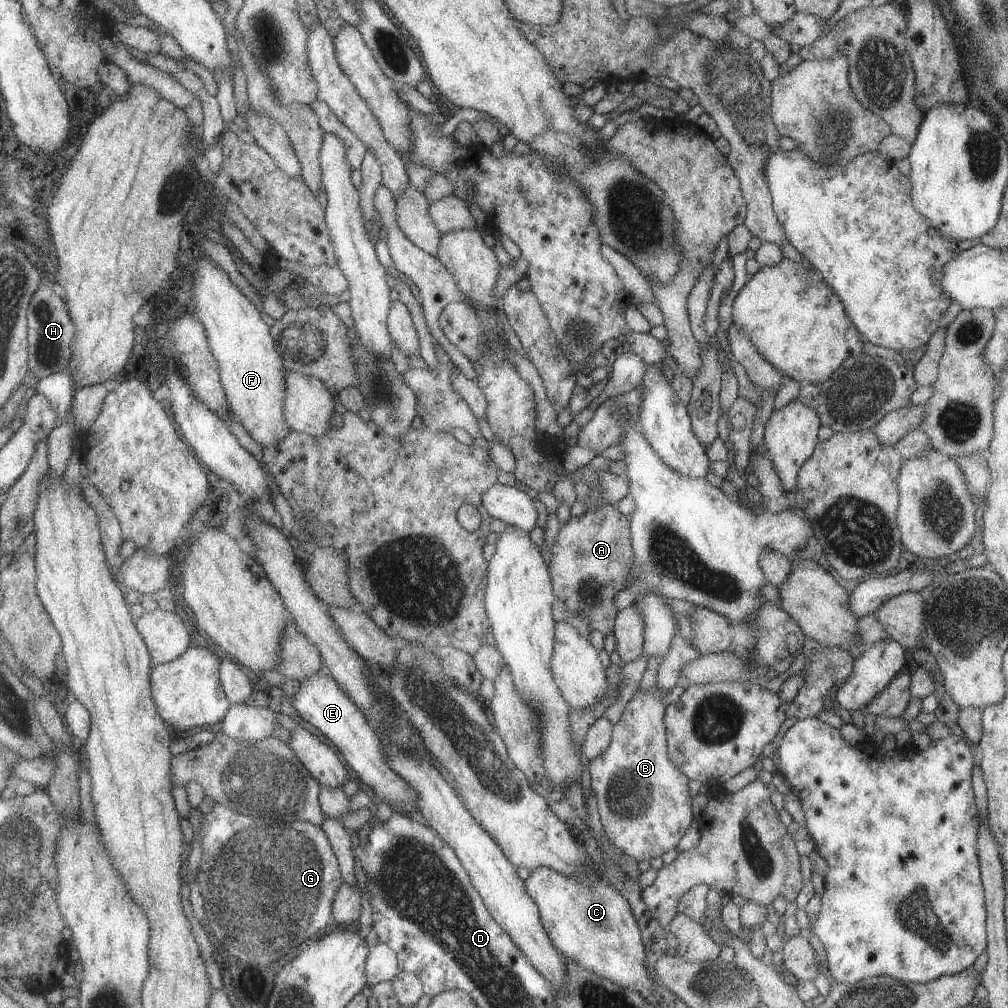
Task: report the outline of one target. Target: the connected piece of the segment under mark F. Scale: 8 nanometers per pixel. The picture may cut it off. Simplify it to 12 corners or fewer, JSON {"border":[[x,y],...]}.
{"border":[[212,260],[191,292],[228,410],[262,449],[293,431],[259,308]]}

